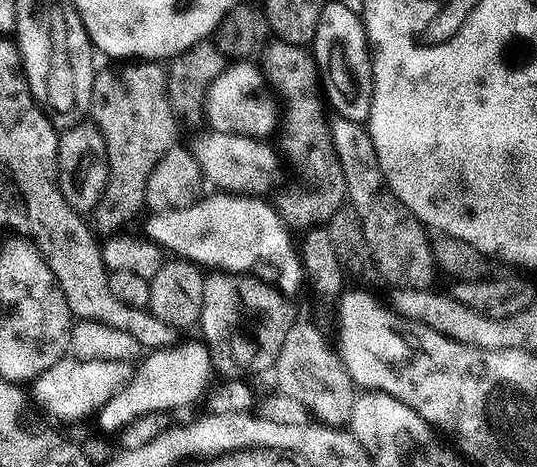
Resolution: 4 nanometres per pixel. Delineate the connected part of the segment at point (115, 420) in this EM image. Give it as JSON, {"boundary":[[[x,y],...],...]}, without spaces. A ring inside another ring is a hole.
{"boundary":[[[196,340],[148,351],[132,371],[131,381],[99,409],[97,421],[99,420],[100,430],[119,434],[127,425],[142,416],[154,412],[170,413],[170,408],[183,408],[186,404],[193,403],[203,391],[206,393],[207,383],[213,377],[211,349],[206,343]]]}

